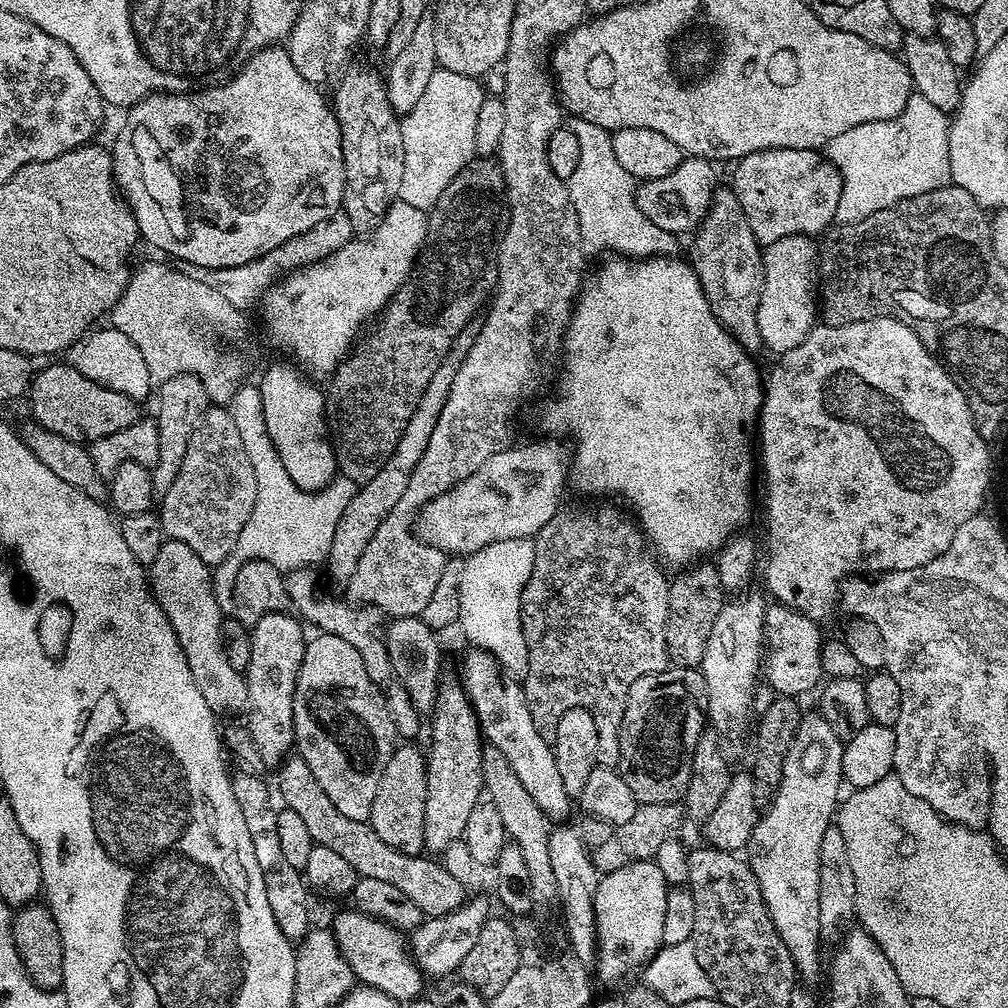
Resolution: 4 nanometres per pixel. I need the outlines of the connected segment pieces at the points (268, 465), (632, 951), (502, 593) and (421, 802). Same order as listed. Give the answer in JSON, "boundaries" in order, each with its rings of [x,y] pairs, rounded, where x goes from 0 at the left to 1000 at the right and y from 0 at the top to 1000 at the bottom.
{"boundaries":[[[[239,383],[224,403],[228,415],[232,415],[236,431],[240,431],[244,454],[248,454],[248,462],[252,462],[254,493],[252,506],[248,506],[248,514],[244,514],[244,522],[240,522],[236,538],[229,550],[213,561],[210,568],[210,584],[216,593],[219,607],[223,609],[230,606],[232,577],[236,573],[236,565],[245,556],[268,558],[268,562],[283,569],[295,563],[309,564],[313,562],[310,560],[320,561],[325,555],[327,538],[331,538],[331,522],[335,522],[339,506],[343,506],[343,501],[347,494],[351,494],[355,483],[346,472],[340,470],[334,471],[322,484],[316,484],[313,488],[306,488],[293,480],[288,470],[284,470],[274,443],[266,433],[258,402],[258,386],[254,383],[246,384]]],[[[650,852],[625,855],[617,863],[598,866],[589,887],[591,912],[591,951],[589,964],[603,980],[622,977],[627,967],[642,960],[655,943],[660,918],[661,893],[665,879],[653,863]]],[[[502,534],[502,538],[486,538],[486,542],[478,542],[478,546],[468,549],[456,562],[454,620],[465,635],[465,640],[485,647],[509,673],[518,673],[524,668],[524,646],[516,616],[516,591],[520,588],[522,577],[528,572],[531,541],[532,537],[528,534]]],[[[401,736],[390,742],[387,756],[383,756],[383,764],[379,764],[379,772],[375,776],[375,788],[371,788],[371,800],[367,800],[367,812],[371,827],[383,835],[383,839],[391,839],[399,847],[416,849],[422,844],[419,815],[423,808],[423,768],[425,759],[420,745],[413,743],[409,736]]]]}

